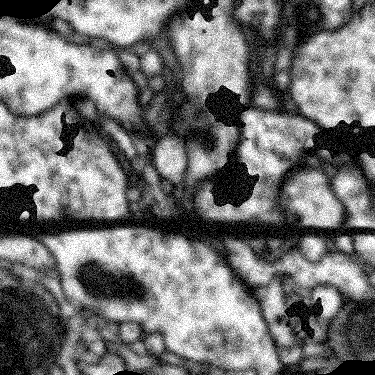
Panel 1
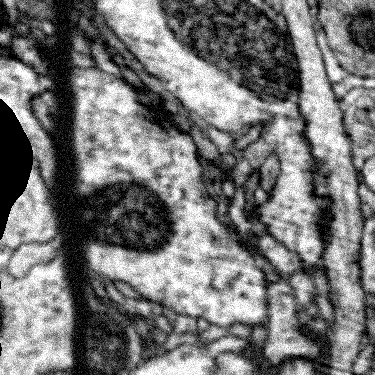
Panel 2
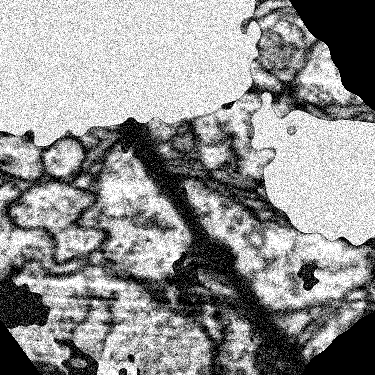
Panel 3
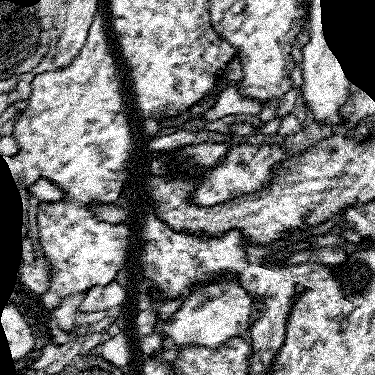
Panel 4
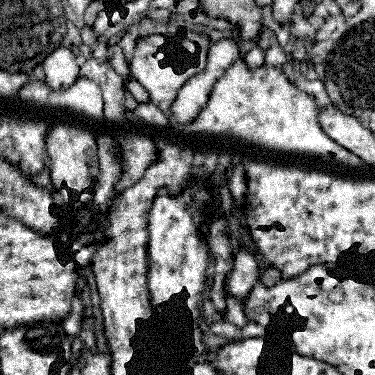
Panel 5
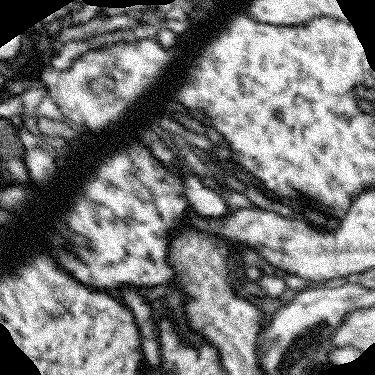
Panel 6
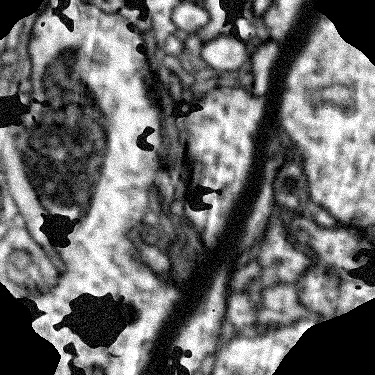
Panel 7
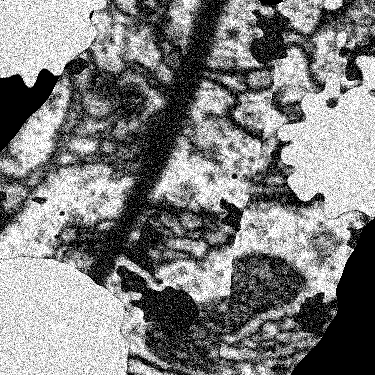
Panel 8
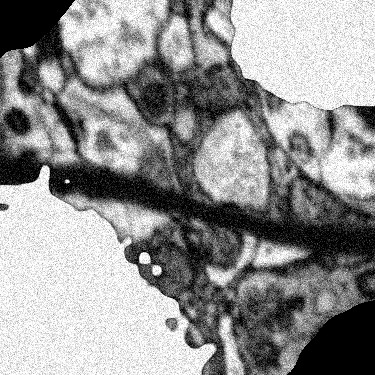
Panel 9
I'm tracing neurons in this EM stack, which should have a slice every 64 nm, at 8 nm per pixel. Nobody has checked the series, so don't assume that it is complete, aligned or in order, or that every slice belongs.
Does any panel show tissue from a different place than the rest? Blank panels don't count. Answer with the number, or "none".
9

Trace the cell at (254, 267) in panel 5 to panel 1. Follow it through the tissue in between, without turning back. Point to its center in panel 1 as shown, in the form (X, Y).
(122, 136)

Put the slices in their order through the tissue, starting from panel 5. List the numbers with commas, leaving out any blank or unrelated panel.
5, 4, 1, 6, 8, 7, 3, 2

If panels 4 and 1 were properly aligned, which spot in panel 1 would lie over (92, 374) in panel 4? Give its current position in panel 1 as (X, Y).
(348, 327)

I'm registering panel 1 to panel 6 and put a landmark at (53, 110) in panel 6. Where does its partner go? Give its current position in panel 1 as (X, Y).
(284, 342)

